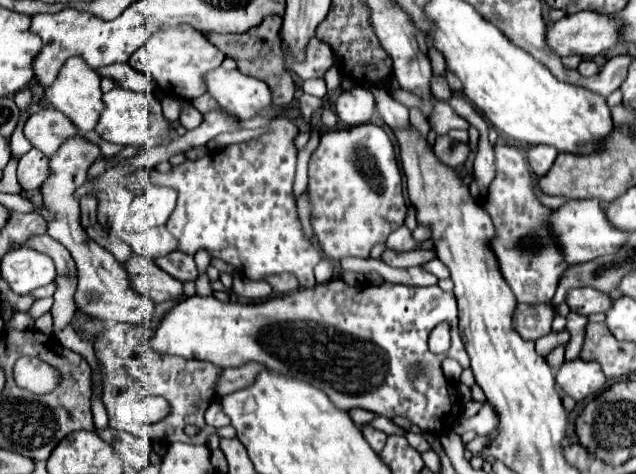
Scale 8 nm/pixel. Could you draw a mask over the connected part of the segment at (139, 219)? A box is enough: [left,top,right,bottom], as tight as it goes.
[126,187,176,231]

